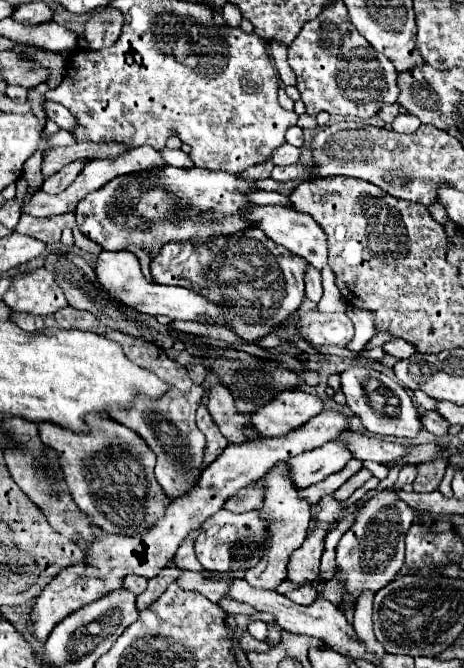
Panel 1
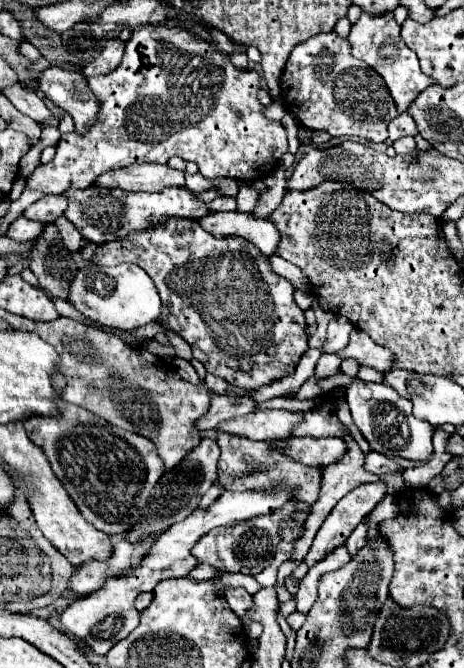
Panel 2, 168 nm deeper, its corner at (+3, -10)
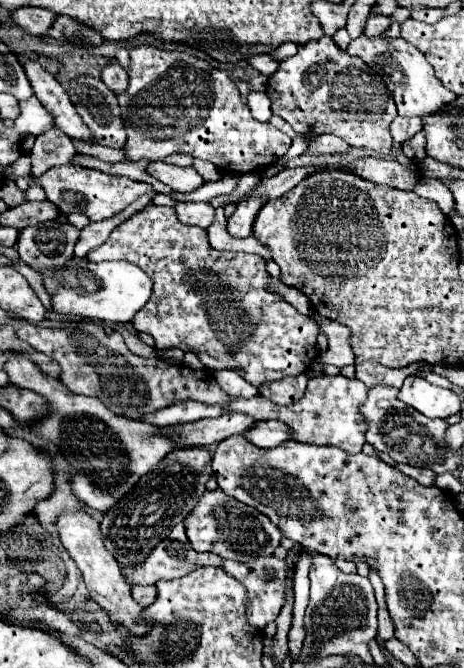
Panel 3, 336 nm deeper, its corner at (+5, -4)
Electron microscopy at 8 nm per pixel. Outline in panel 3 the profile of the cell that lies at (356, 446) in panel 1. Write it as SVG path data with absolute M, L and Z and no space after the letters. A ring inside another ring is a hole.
M257 421L243 435L261 449L271 449L271 447L277 447L277 445L293 439L289 427L281 421Z

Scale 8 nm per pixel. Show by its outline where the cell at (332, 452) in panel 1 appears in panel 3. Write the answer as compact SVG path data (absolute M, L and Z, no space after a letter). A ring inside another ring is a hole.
M179 523L179 525L173 527L171 535L169 535L167 539L163 539L163 541L151 551L151 555L145 559L145 563L135 565L135 567L131 567L129 571L123 571L123 575L125 575L125 579L127 579L129 585L155 585L155 583L161 581L161 579L165 579L165 581L169 581L169 579L179 579L179 577L185 577L189 571L195 571L195 569L207 567L207 565L211 565L211 567L221 567L221 565L223 565L223 559L221 559L219 555L199 553L199 551L195 551L193 547L189 547L189 539L187 539L187 535L185 535L185 527L183 527L183 523Z

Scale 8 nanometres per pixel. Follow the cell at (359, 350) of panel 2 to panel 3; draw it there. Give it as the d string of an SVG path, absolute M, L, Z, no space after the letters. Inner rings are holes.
M319 319L317 325L329 341L329 351L325 351L321 355L321 363L325 363L325 365L331 363L339 369L345 365L353 365L355 357L353 357L351 345L349 345L349 329L337 321L331 321L331 319Z

